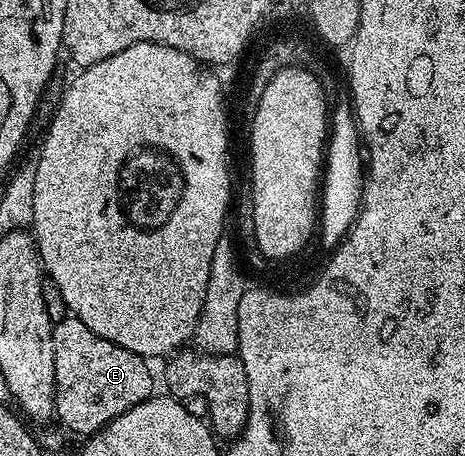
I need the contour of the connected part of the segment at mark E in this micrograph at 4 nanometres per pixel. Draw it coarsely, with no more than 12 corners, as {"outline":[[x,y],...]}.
{"outline":[[54,322],[54,416],[98,433],[156,392],[145,358]]}

